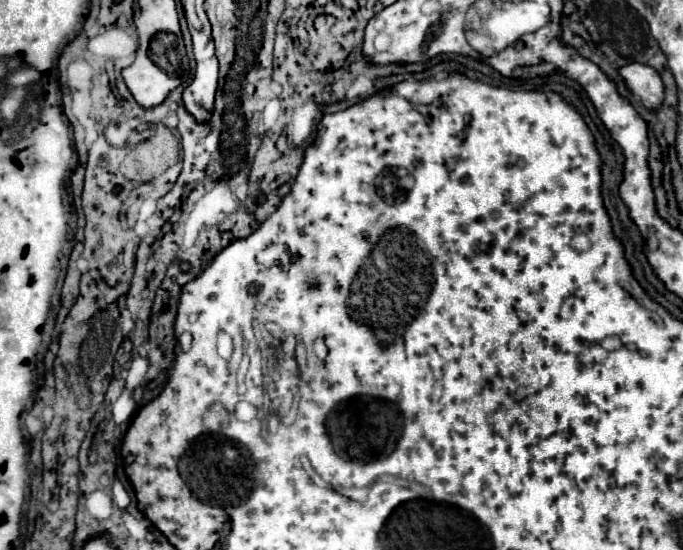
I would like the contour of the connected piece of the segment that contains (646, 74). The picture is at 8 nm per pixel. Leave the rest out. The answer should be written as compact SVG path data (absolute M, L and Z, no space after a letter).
M626 65L620 69L628 89L642 101L642 105L650 111L658 111L664 99L664 85L660 75L646 65Z

